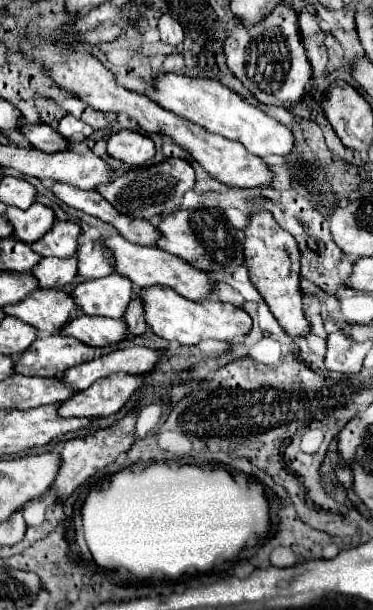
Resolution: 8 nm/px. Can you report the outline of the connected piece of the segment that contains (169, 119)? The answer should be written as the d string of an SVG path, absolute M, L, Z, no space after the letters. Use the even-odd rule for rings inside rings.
M23 38L21 40L21 50L43 62L47 68L49 68L49 74L53 76L53 80L77 94L83 102L87 102L91 108L97 108L101 112L123 112L127 114L129 118L137 120L137 124L141 126L141 130L145 130L147 134L167 134L177 146L185 148L193 160L217 182L223 182L227 186L237 186L237 188L255 188L255 186L267 186L271 182L271 170L261 162L259 156L253 156L249 154L243 144L237 144L237 142L231 142L231 140L225 140L223 136L217 136L217 134L211 134L207 132L205 128L189 122L187 118L171 112L171 110L165 110L161 108L159 104L155 104L151 98L143 96L143 94L137 94L137 92L131 92L123 86L117 86L113 74L91 54L79 54L75 52L73 48L69 48L67 44L51 44L51 42L29 42L29 38Z

